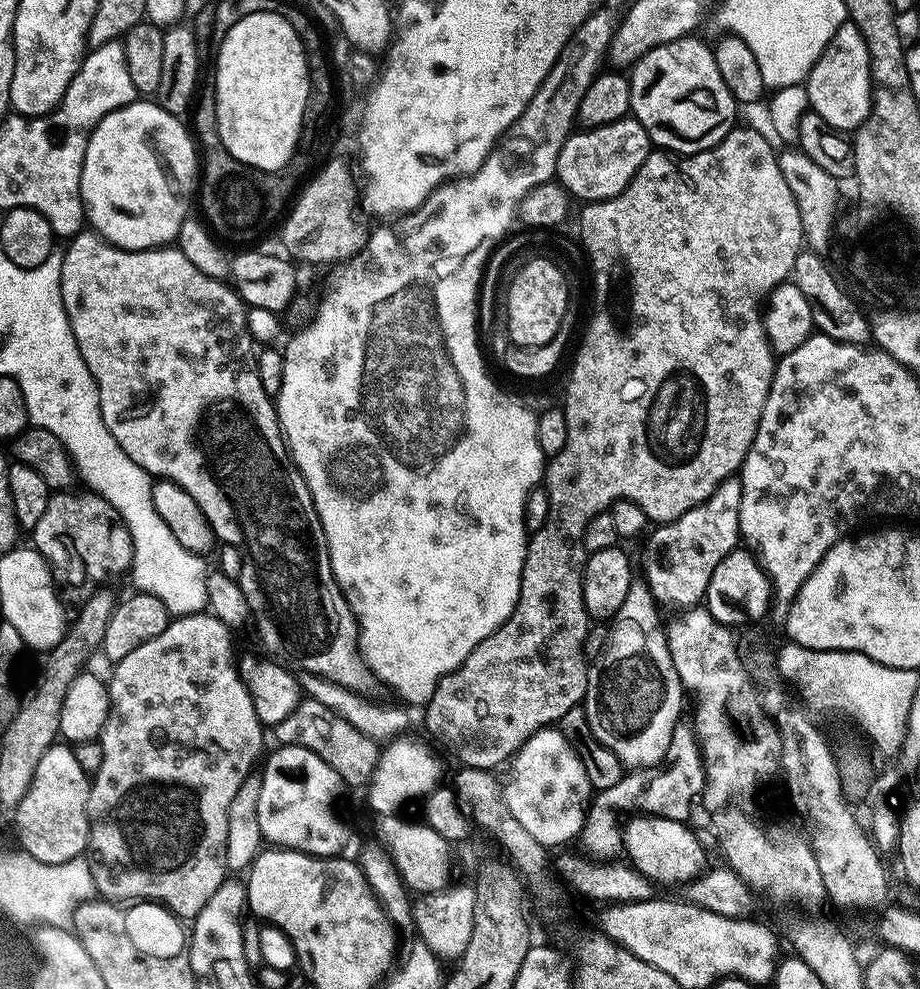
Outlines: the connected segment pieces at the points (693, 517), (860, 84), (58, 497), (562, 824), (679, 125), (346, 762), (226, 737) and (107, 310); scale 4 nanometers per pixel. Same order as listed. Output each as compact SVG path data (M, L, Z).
M739 479L724 480L697 508L686 510L682 518L651 529L644 548L643 579L657 605L689 610L704 600L710 574L726 554L737 551L740 538L742 486Z
M845 22L830 38L826 50L818 58L818 62L810 70L806 81L808 102L811 111L816 112L832 127L845 134L859 128L871 114L873 83L871 78L870 54L867 53L866 38L858 30L858 26Z
M60 490L49 495L48 505L42 513L38 526L31 529L31 543L37 552L41 552L48 569L52 571L52 579L61 589L64 588L92 588L95 584L104 584L115 576L129 571L132 566L132 539L130 530L122 522L118 510L110 506L101 496L85 492L76 494L74 490Z
M549 726L539 728L537 732L522 747L510 761L512 777L503 781L503 791L506 804L515 820L523 829L536 838L548 850L553 850L559 844L568 844L579 837L584 830L584 817L588 815L588 806L594 795L590 778L586 778L586 766L582 766L582 758L576 753L576 747L562 735L559 727Z
M695 35L683 36L680 40L674 42L666 42L662 46L654 46L654 50L650 50L646 54L642 54L642 58L636 61L630 69L630 102L632 103L631 115L646 130L646 134L652 139L653 145L657 149L667 150L672 154L683 154L692 156L695 152L701 152L707 148L712 148L718 142L722 142L722 138L726 138L726 134L737 123L736 111L738 105L735 98L730 94L730 90L726 86L726 82L722 82L722 74L718 74L718 66L714 62L714 54L709 45L704 45L702 41L696 40Z
M309 698L292 712L290 718L275 724L274 732L277 745L293 744L318 754L318 758L322 758L322 762L326 762L326 766L330 766L330 770L334 770L345 785L367 785L379 764L382 751L379 743L356 730L350 722L346 722L346 718L339 717L321 702Z
M208 612L169 619L166 630L150 642L142 642L138 650L130 650L126 658L115 661L112 677L107 677L108 717L99 742L102 746L102 766L91 777L88 789L88 843L91 851L96 851L104 859L104 864L112 872L95 873L96 887L101 897L113 902L155 902L163 904L169 912L188 922L195 918L214 898L214 890L222 886L229 875L227 866L227 816L230 804L239 788L254 772L264 748L264 725L256 718L256 707L241 671L236 668L234 658L233 631L220 619Z
M92 230L77 232L67 244L68 248L63 249L60 279L62 302L68 315L70 330L78 342L78 350L94 382L100 388L98 398L102 410L102 422L108 427L110 434L114 434L118 446L122 446L122 450L126 450L126 454L130 454L130 458L138 462L138 466L142 466L153 478L172 480L178 486L182 486L182 490L186 490L186 494L190 494L190 498L198 502L213 532L217 534L223 533L222 531L229 532L229 536L226 536L227 543L242 545L245 564L240 571L238 583L253 618L253 625L256 624L262 646L269 651L267 652L269 655L276 656L280 650L279 659L289 665L297 664L296 668L301 672L321 676L322 679L328 679L354 692L371 693L374 677L360 653L360 628L356 625L356 616L350 610L344 591L334 578L322 522L314 510L314 502L310 498L310 490L302 474L288 455L288 446L284 442L284 433L280 430L280 419L276 416L273 397L268 396L266 390L262 390L262 378L258 378L256 369L254 341L248 329L248 308L236 293L236 289L231 283L202 274L202 270L198 270L198 266L194 266L194 262L190 262L190 258L186 258L186 254L182 254L176 246L128 252L125 248L114 247L103 236Z

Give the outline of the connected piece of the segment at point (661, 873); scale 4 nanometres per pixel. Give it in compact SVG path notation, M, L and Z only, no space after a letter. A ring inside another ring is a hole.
M647 814L633 815L633 820L623 825L622 848L633 868L651 880L653 885L681 884L687 885L705 871L704 848L700 840L688 829L683 820L671 820L661 816Z

